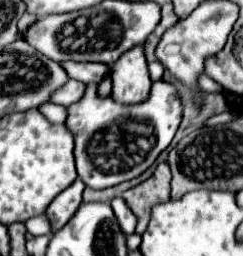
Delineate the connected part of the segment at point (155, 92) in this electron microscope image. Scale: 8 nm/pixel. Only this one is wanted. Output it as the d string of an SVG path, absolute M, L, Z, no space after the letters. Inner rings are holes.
M163 78L153 82L147 100L141 104L119 104L111 96L99 96L97 84L89 84L83 98L67 106L65 120L65 126L75 138L73 154L83 184L101 190L143 174L171 144L181 118L183 106L179 92Z

